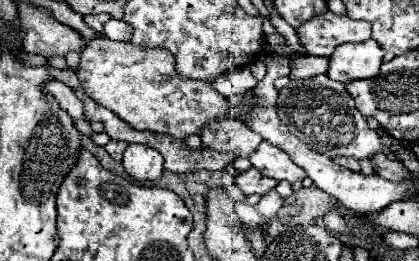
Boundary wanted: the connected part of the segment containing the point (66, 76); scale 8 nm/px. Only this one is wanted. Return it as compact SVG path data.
M52 67L52 69L50 69L50 75L54 75L54 79L58 79L58 81L66 83L72 91L80 87L78 77L76 77L76 73L74 73L70 67L66 67L66 69L56 69L56 67Z

